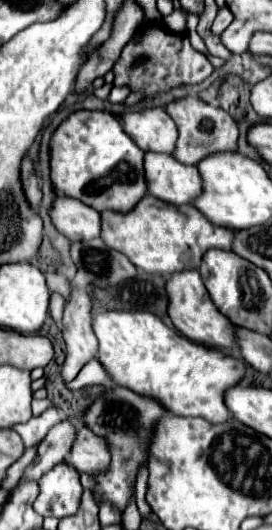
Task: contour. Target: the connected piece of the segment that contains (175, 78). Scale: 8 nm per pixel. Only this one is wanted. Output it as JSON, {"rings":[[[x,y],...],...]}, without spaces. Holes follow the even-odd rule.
{"rings":[[[146,27],[140,33],[140,41],[130,41],[118,63],[114,65],[114,85],[128,85],[132,91],[144,91],[144,95],[156,95],[160,91],[168,91],[170,87],[176,85],[194,85],[204,81],[214,67],[210,65],[210,61],[206,59],[204,53],[196,51],[186,35],[178,35],[178,33],[170,33],[162,27]],[[140,55],[148,55],[148,59],[138,65],[136,69],[132,69],[130,65],[134,63],[134,59],[138,59]]]}

